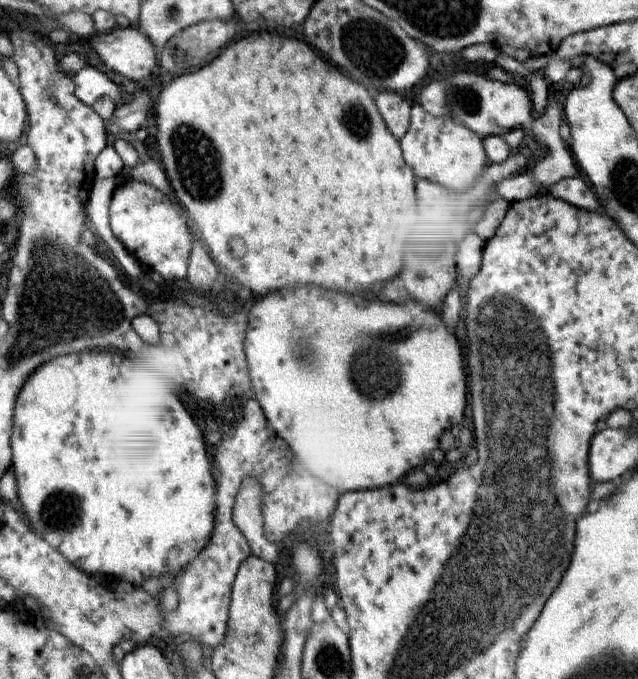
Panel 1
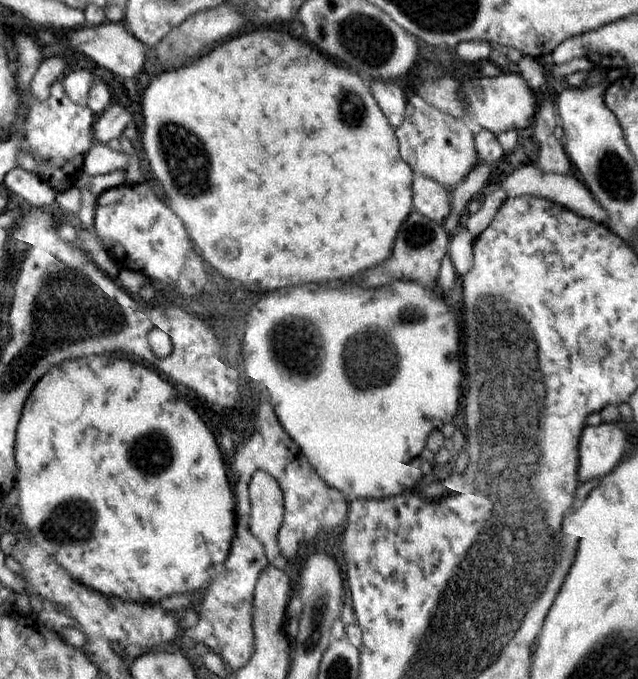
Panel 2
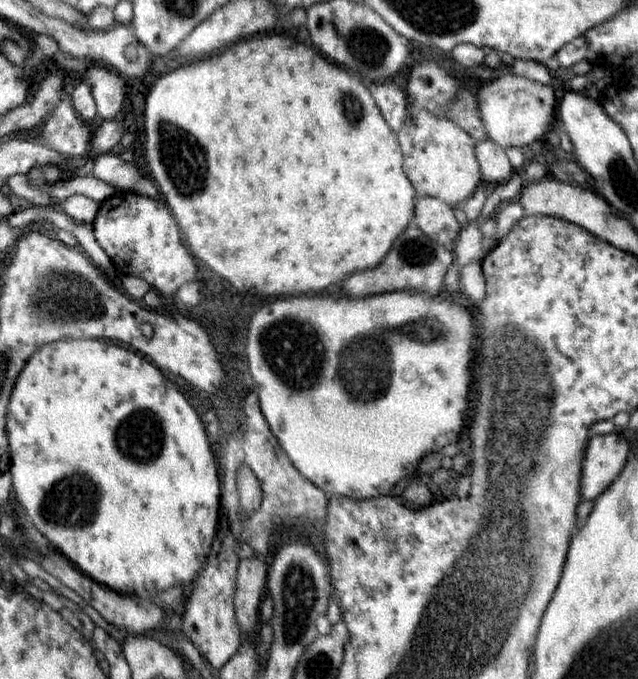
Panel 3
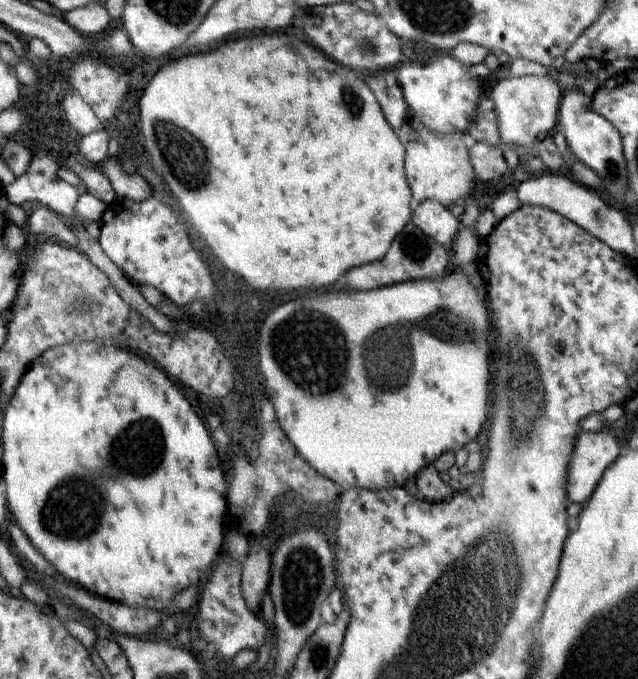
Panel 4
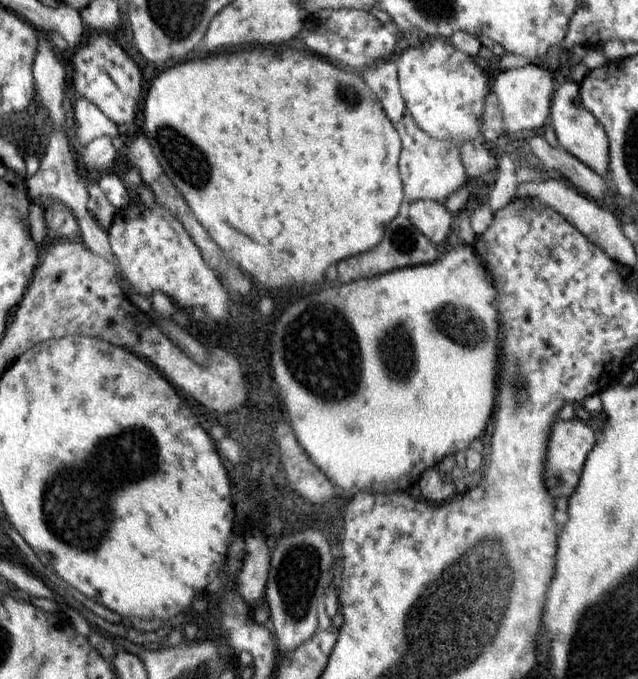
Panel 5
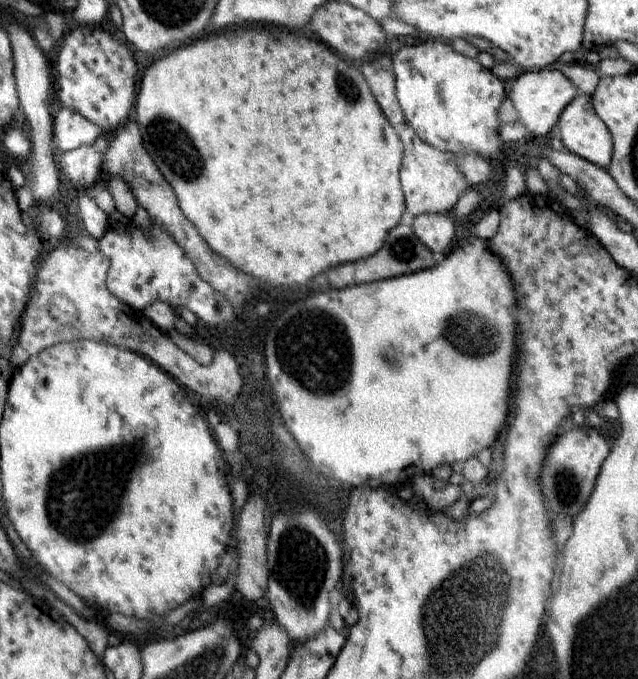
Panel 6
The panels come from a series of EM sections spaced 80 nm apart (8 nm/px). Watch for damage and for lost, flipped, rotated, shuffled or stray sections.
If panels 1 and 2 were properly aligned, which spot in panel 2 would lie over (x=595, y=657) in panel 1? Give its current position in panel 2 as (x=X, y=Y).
(x=602, y=656)

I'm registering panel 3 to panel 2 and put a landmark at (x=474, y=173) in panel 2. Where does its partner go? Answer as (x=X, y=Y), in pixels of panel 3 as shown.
(x=482, y=186)

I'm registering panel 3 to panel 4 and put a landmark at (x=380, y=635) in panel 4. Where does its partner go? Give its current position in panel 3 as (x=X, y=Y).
(x=382, y=649)

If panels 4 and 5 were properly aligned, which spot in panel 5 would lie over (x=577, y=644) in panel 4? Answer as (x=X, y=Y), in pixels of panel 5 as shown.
(x=581, y=631)

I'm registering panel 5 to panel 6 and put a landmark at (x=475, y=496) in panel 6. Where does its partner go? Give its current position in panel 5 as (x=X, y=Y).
(x=473, y=491)

